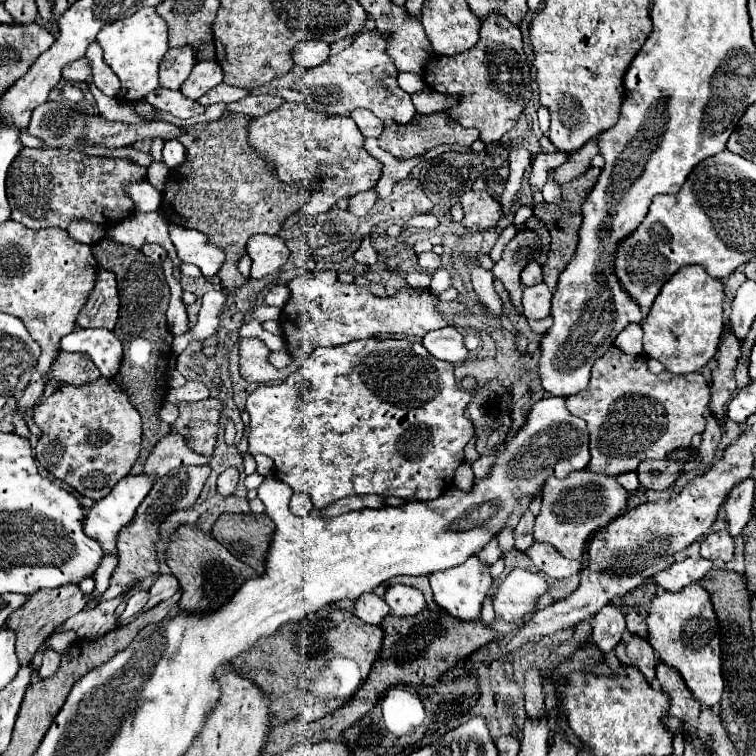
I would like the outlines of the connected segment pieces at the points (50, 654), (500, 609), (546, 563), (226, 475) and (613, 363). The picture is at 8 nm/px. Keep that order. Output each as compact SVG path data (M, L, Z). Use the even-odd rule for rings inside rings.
M49 649L45 655L43 655L43 665L39 669L39 677L51 677L61 665L61 653L55 653L53 649Z
M513 569L499 583L493 597L493 607L503 621L521 621L537 609L539 597L547 593L549 583L543 575L529 569Z
M535 541L529 549L525 549L525 553L539 571L551 573L551 577L569 577L569 575L581 572L580 561L561 559L559 553L555 553L555 549L547 543Z
M229 467L225 469L219 479L217 479L217 491L221 495L231 495L237 487L237 481L239 481L239 469L237 467Z
M613 345L595 361L587 389L567 397L567 409L587 421L591 433L589 469L621 475L635 471L643 459L665 459L673 449L689 447L693 435L705 429L709 399L711 385L701 373L673 375L659 361L627 355Z

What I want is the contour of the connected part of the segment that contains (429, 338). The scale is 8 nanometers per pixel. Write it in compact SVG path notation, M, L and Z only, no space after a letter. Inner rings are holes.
M453 325L427 333L423 337L423 345L433 357L449 361L453 365L465 363L469 359L469 351L463 343L463 335Z

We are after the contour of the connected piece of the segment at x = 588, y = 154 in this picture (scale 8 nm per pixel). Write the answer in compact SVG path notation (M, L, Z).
M591 139L579 151L575 151L573 155L569 155L569 159L563 165L559 165L557 169L553 169L553 181L561 187L561 185L565 185L565 181L571 181L573 177L579 177L579 173L585 173L591 167L591 159L597 153L599 153L599 147Z

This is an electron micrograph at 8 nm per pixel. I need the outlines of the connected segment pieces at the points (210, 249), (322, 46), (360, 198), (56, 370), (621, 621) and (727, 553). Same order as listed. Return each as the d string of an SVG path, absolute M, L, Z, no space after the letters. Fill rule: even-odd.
M169 225L169 235L183 263L197 265L203 275L217 275L219 267L225 262L225 253L223 249L211 245L205 234L183 229L179 225Z
M301 41L293 47L293 61L305 69L325 63L329 57L329 45L323 41Z
M371 189L371 191L367 191L367 193L359 193L355 199L351 199L349 211L351 211L353 215L359 215L359 217L361 217L361 215L367 215L377 201L379 201L379 195L377 195L375 189Z
M59 353L47 379L51 377L69 385L85 385L99 379L101 373L91 365L89 357L83 357L83 353Z
M607 605L593 617L591 623L593 623L593 633L591 633L593 643L603 653L607 653L621 641L621 635L625 631L625 613L621 607Z
M725 529L709 533L701 543L701 557L709 561L727 563L733 559L733 553L735 553L735 539Z

